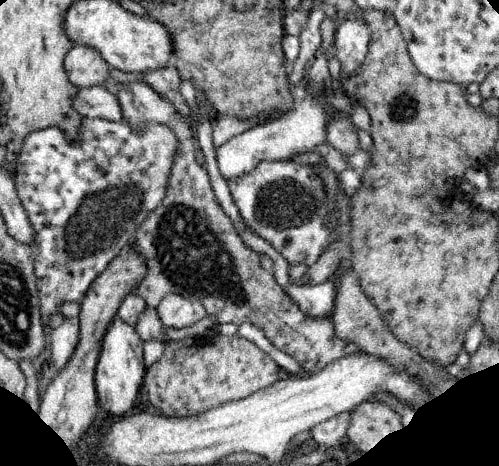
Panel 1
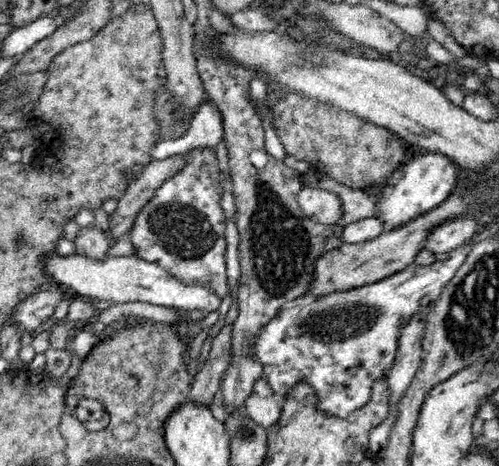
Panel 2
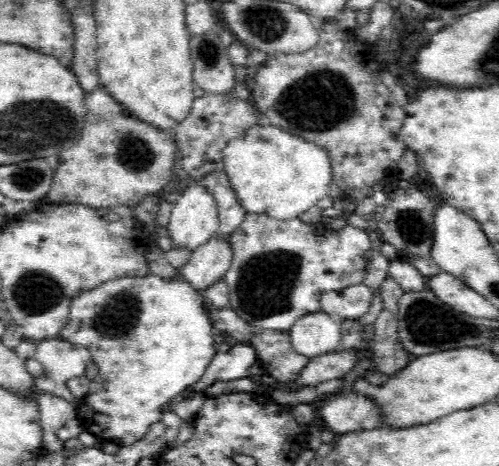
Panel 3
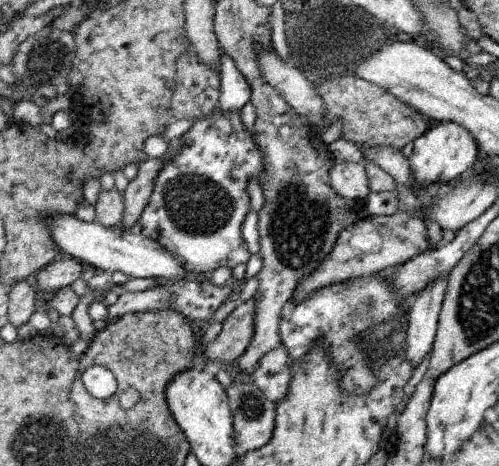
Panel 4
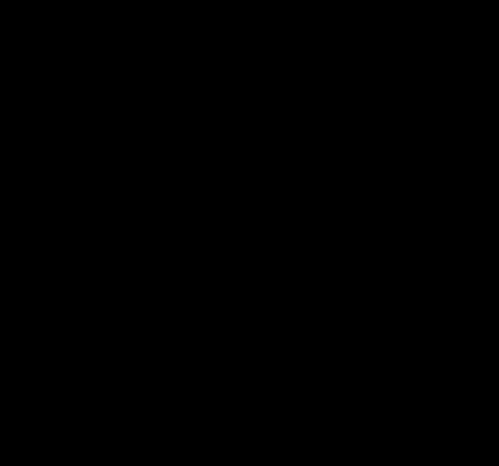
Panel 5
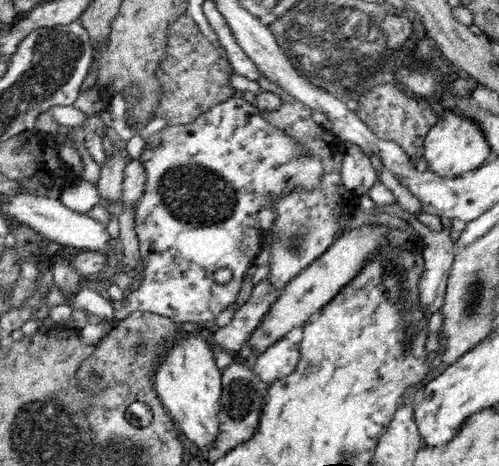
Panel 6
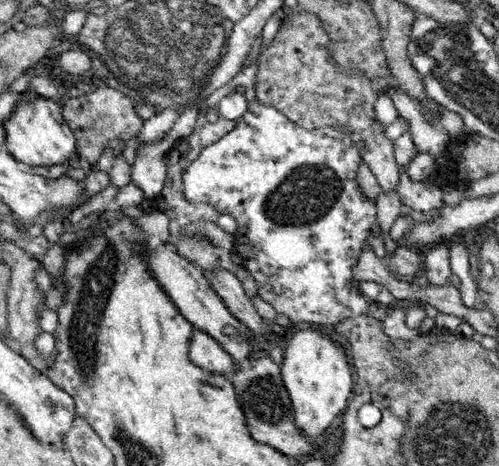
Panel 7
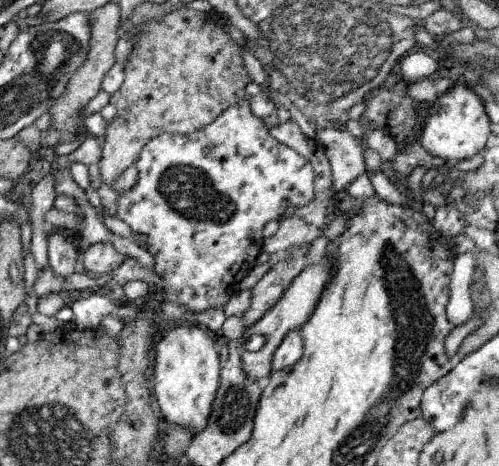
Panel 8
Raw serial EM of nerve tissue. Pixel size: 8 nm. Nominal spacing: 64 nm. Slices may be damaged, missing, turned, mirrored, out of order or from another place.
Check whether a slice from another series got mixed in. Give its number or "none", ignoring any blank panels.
3

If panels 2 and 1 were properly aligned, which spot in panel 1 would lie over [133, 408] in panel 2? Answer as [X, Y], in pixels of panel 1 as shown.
[215, 31]

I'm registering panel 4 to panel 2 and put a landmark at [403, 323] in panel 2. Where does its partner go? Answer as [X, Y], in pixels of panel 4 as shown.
[416, 308]

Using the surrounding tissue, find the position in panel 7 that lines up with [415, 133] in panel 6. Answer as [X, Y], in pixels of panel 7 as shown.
[84, 131]

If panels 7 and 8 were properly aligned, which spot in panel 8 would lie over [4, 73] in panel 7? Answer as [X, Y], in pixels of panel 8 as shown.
[486, 75]

